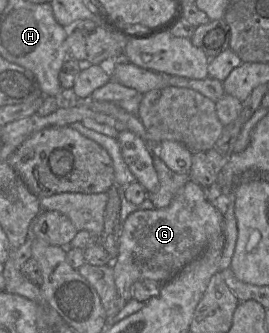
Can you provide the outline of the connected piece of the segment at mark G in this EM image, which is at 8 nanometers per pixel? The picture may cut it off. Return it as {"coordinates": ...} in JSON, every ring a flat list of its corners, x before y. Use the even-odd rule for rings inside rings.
{"coordinates":[[191,180,167,207,131,213,122,225,118,255,112,263,119,295,128,302,131,299,131,286,138,280,153,280,161,285,167,283,198,258,208,243,222,232,222,213,206,200,203,187]]}

